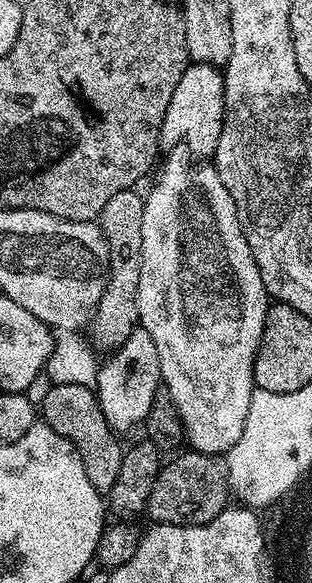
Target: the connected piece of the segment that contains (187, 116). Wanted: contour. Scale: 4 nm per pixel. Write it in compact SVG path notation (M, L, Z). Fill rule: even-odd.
M187 64L184 75L180 75L180 83L176 83L172 103L168 103L168 111L164 115L161 135L163 142L183 141L188 143L194 159L213 158L220 143L220 131L224 123L223 76L223 70L212 65Z

